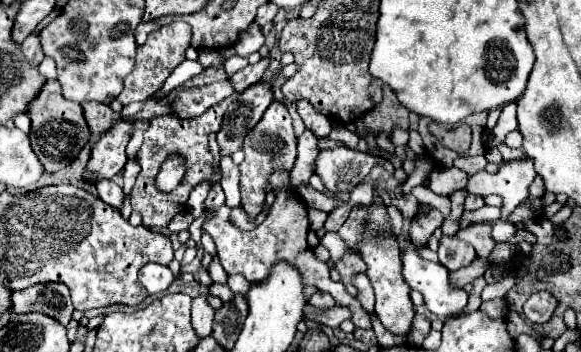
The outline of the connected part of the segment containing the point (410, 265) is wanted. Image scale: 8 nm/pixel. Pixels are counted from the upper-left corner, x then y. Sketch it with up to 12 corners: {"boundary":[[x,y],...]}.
{"boundary":[[405,247],[405,283],[441,319],[463,313],[467,293],[449,287],[441,263]]}

